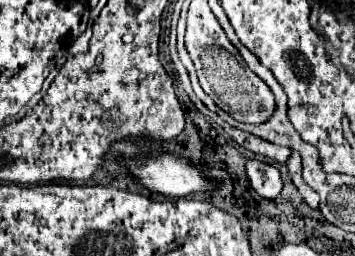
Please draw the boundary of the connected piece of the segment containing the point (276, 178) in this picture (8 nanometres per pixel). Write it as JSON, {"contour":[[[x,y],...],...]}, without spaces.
{"contour":[[[248,159],[246,161],[246,173],[250,179],[252,189],[264,197],[264,199],[276,199],[282,191],[282,179],[280,173],[274,165],[268,165],[258,159]]]}

